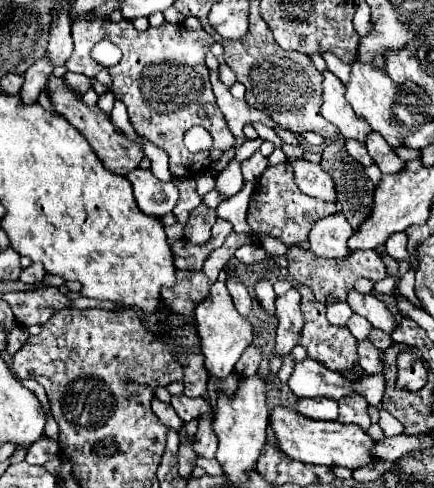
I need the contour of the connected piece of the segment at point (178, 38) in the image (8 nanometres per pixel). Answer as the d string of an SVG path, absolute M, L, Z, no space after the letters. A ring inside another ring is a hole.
M122 19L118 23L76 21L72 23L72 39L74 39L74 53L66 61L66 69L74 73L84 73L84 69L88 71L88 63L96 65L96 61L90 59L90 49L98 41L108 39L120 47L122 51L120 63L108 67L116 99L126 105L136 133L168 153L170 171L174 177L196 177L200 173L210 171L212 167L210 151L190 153L184 147L182 139L186 129L194 125L206 127L214 139L214 149L228 151L234 145L234 135L226 125L222 113L218 113L218 105L210 89L204 57L214 45L214 39L204 29L190 31L182 23L178 25L164 23L158 29L148 27L146 31L136 31L132 21L128 19Z

